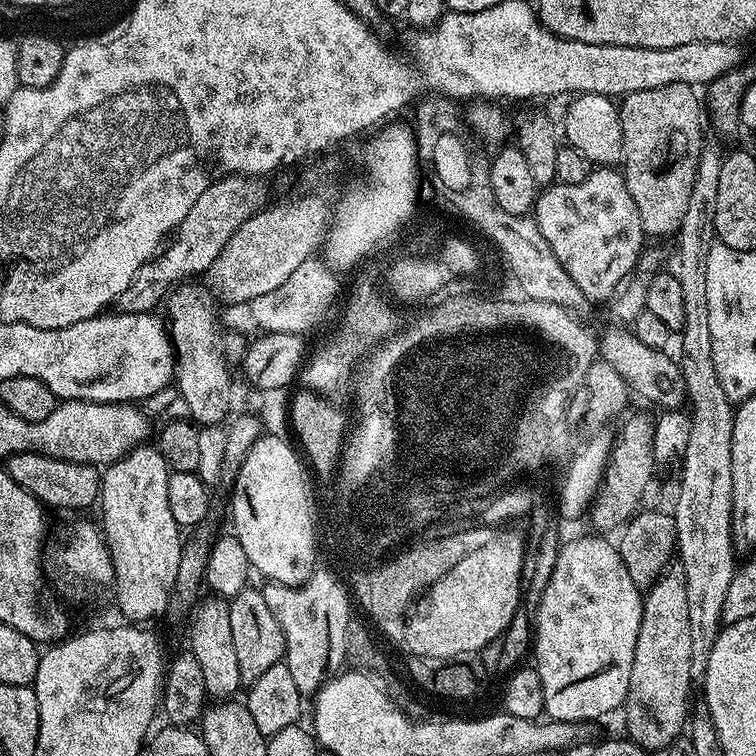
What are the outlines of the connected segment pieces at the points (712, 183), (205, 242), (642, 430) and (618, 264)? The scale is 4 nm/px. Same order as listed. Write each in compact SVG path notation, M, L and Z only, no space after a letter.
M708 138L704 141L704 149L698 158L698 170L694 178L694 190L690 190L690 202L686 205L686 218L682 218L680 231L674 237L676 254L670 264L671 272L678 278L682 286L682 294L686 302L686 318L680 340L680 348L684 357L679 357L678 363L686 378L686 390L692 408L690 418L691 428L689 440L686 442L682 455L684 465L680 468L680 493L676 496L676 547L678 562L680 560L682 575L686 582L686 603L690 605L690 674L693 681L703 681L706 674L706 662L710 650L714 650L714 642L722 627L722 605L726 599L726 590L730 587L730 578L734 578L738 567L738 553L732 543L732 475L730 474L730 442L734 430L733 401L729 400L726 390L722 390L722 382L718 382L718 370L714 370L714 350L710 346L710 310L706 306L706 254L708 247L716 240L714 230L714 206L718 206L718 173L722 171L725 153L720 152L721 141Z
M228 176L225 180L214 182L210 190L206 190L194 202L190 214L179 226L178 237L172 244L172 248L165 247L126 286L126 290L120 296L118 308L121 312L151 312L161 307L162 301L177 284L187 281L189 278L196 278L199 274L207 273L209 266L222 254L226 242L234 238L234 230L242 226L251 216L255 216L261 208L269 203L268 188L264 185L263 179L255 176Z
M628 424L619 430L611 447L608 465L604 467L604 479L596 499L590 505L593 529L608 534L611 528L627 525L641 507L640 499L652 480L652 471L658 468L658 461L652 447L655 444L653 425Z
M596 166L583 182L561 184L553 182L536 197L534 219L542 238L550 244L554 258L562 264L562 270L574 278L574 286L582 290L589 300L604 300L616 295L617 288L637 271L640 257L645 251L646 237L642 218L638 218L638 206L626 190L623 171L612 166Z

